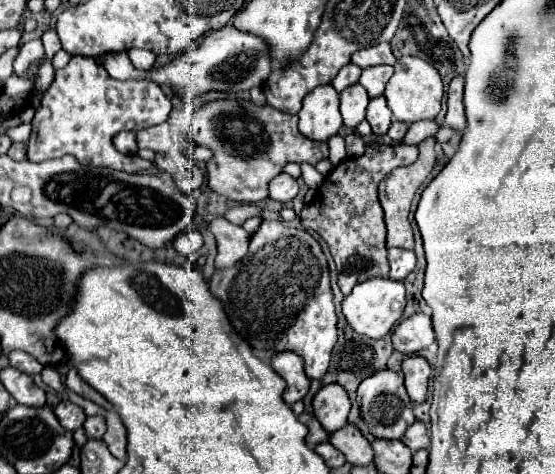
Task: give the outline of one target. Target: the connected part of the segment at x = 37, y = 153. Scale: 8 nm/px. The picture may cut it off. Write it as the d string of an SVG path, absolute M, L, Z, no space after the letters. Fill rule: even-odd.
M73 56L65 68L57 70L55 82L45 92L41 106L37 108L37 112L33 116L35 126L33 126L29 142L27 142L27 158L31 162L43 162L43 160L53 160L53 158L63 158L65 154L73 154L77 158L77 162L81 162L81 164L109 166L111 170L139 174L139 172L153 168L155 164L141 160L139 156L125 156L125 154L117 152L111 140L121 130L135 130L137 132L137 130L143 130L147 126L161 124L167 120L169 112L171 112L171 102L169 102L167 94L161 90L161 86L157 86L155 82L145 82L141 78L121 82L121 80L109 78L109 74L93 58Z

